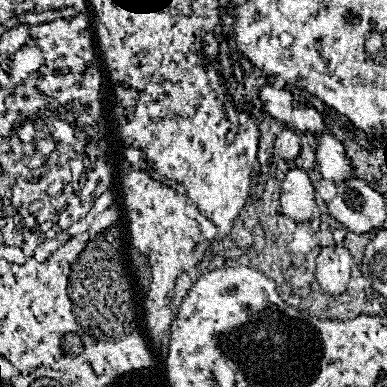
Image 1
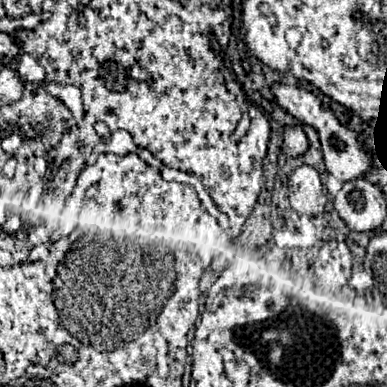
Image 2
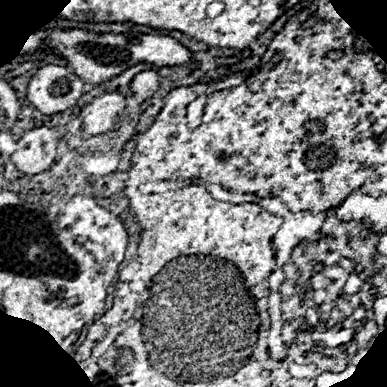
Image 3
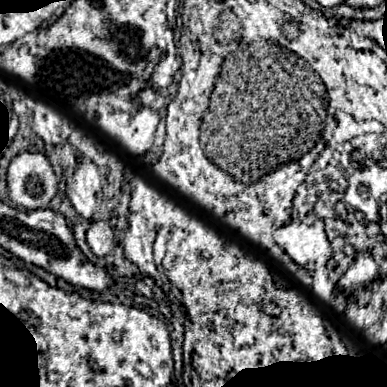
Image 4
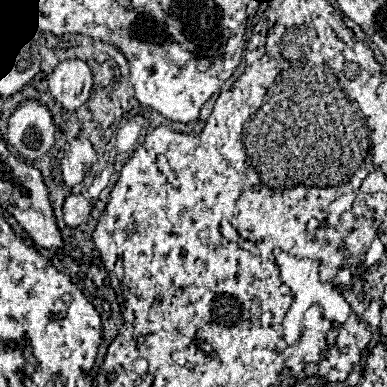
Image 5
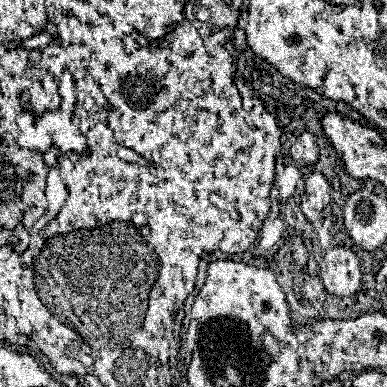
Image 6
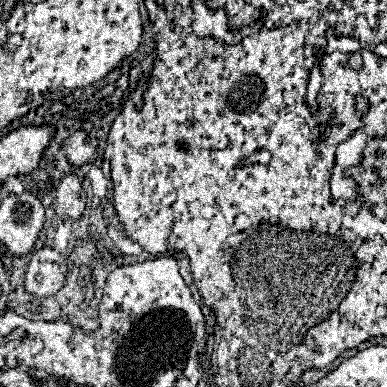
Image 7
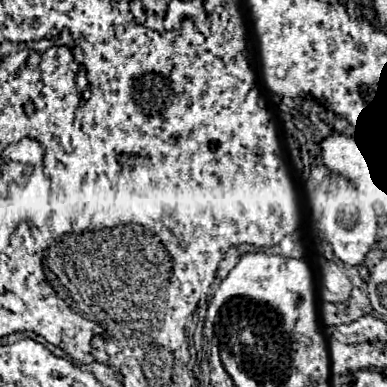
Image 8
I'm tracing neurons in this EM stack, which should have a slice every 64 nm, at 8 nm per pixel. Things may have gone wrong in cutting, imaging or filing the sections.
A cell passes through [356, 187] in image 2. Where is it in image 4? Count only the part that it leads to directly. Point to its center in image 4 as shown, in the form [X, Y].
[31, 184]

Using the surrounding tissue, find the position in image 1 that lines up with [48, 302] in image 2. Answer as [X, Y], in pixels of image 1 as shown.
[59, 295]

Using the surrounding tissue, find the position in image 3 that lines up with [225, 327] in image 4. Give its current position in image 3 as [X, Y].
[295, 82]

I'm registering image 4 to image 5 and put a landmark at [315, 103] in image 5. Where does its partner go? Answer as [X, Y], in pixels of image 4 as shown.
[265, 78]

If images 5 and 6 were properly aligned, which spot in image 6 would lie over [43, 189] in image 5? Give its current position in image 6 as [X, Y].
[341, 161]

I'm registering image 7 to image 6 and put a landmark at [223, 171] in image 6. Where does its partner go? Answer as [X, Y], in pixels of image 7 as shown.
[163, 171]

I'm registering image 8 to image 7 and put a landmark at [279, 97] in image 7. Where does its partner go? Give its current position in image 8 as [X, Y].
[114, 94]

